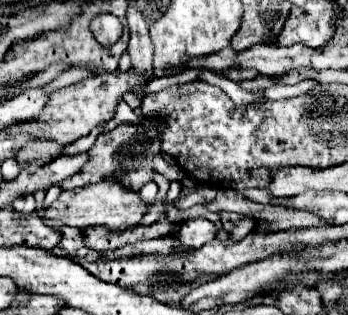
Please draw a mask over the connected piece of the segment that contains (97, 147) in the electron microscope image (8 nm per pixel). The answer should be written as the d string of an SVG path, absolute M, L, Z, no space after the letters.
M141 116L139 124L119 124L115 130L101 134L97 138L97 142L91 148L89 154L89 162L85 164L85 168L81 170L81 174L75 174L71 178L67 178L65 182L61 182L63 190L73 190L79 186L89 186L99 182L101 178L125 178L125 186L129 186L129 190L139 192L141 186L145 186L147 182L153 180L153 176L157 174L155 170L151 170L151 162L153 158L159 154L159 144L161 144L161 134L165 130L165 122L161 122L159 118L145 118Z

